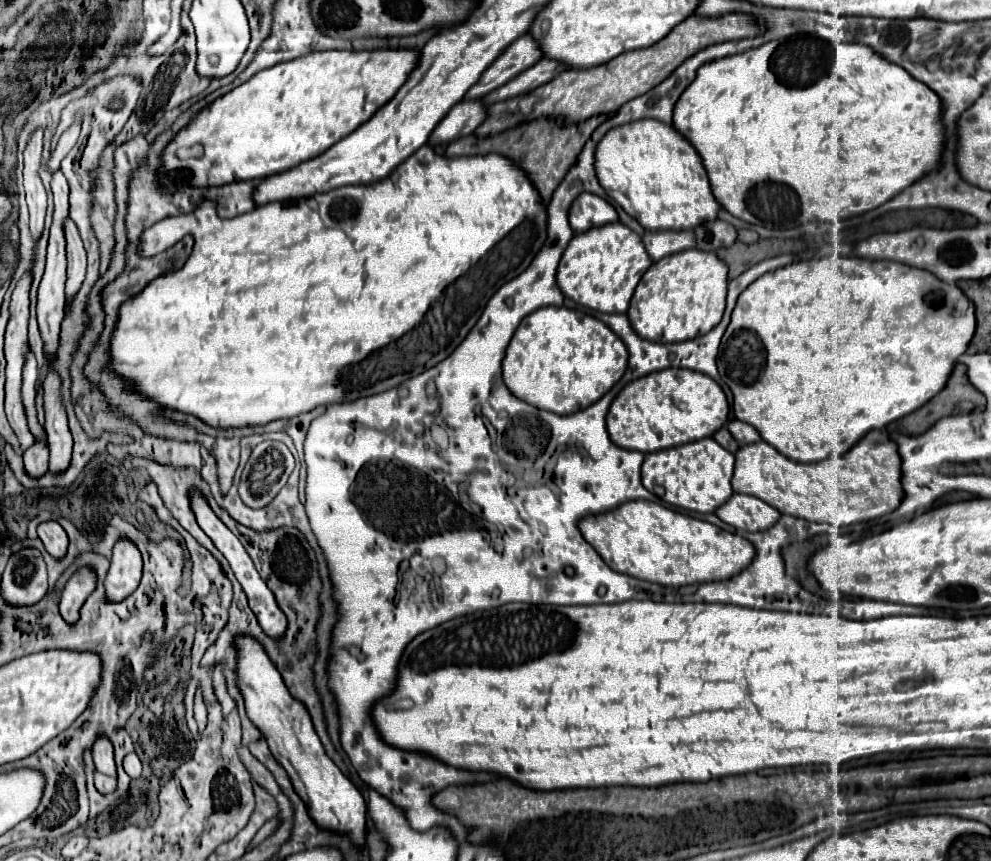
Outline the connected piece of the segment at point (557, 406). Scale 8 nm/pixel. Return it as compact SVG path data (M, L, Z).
M545 306L525 316L505 358L503 382L523 402L555 414L573 414L597 402L625 372L627 348L601 320L565 306Z

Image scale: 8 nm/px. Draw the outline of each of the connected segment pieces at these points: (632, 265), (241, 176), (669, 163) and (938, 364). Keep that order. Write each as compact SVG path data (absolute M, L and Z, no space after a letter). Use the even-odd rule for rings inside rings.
M611 222L605 226L591 228L587 232L575 234L565 248L559 268L557 286L561 292L575 300L577 304L597 310L597 312L627 312L629 300L641 276L651 266L651 258L641 244L641 236L629 230L621 222Z
M327 50L327 52L313 52L309 56L301 56L297 60L289 60L289 62L281 62L269 70L261 70L257 72L251 80L247 80L245 84L233 88L231 92L227 92L225 96L219 96L215 102L211 102L209 106L205 106L201 112L197 112L193 116L193 120L181 128L177 132L177 136L165 146L165 150L161 152L161 166L157 168L157 184L165 190L165 192L177 192L179 186L183 184L189 184L189 186L195 186L195 188L211 188L211 186L225 186L225 184L231 184L235 180L255 180L255 178L267 178L267 176L273 176L273 174L279 174L279 172L285 172L289 168L295 168L297 164L305 162L305 160L311 160L315 156L319 156L321 152L325 152L327 148L331 148L335 142L339 142L341 138L345 138L349 132L353 132L355 128L359 128L365 120L369 120L377 108L381 108L383 104L387 104L387 100L393 98L393 94L397 92L397 88L401 88L401 84L405 84L405 78L409 76L409 72L413 70L413 66L417 64L417 52L413 50L373 50L373 52L345 52L345 50ZM195 144L201 144L203 148L203 154L193 158L183 158L183 152L181 150L187 150L187 148L193 148Z
M643 118L611 128L595 148L595 172L601 188L645 230L693 230L697 224L717 218L721 206L711 194L707 172L695 148L673 126Z
M831 254L817 260L787 264L783 268L763 274L753 284L749 284L737 298L731 322L721 340L717 368L721 380L733 392L733 410L737 420L757 428L761 438L789 460L819 462L835 454L845 454L869 430L883 428L885 424L911 414L913 410L929 402L935 394L939 394L953 370L953 364L967 350L967 344L973 338L973 334L975 334L975 306L955 284L947 284L937 276L933 276L931 272L925 272L921 268L911 268L907 264L893 260L843 258L839 254Z

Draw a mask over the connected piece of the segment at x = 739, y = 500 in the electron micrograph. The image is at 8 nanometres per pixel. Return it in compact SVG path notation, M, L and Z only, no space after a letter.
M733 494L729 502L715 510L715 514L729 526L747 532L761 532L779 520L779 512L755 496Z

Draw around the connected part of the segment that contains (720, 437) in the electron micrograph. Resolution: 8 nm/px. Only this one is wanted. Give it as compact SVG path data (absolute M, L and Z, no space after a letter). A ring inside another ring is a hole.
M723 426L723 428L719 428L715 434L713 434L713 438L725 448L725 450L729 450L729 452L737 452L737 448L739 448L739 444L735 442L735 438L729 434L729 430Z

